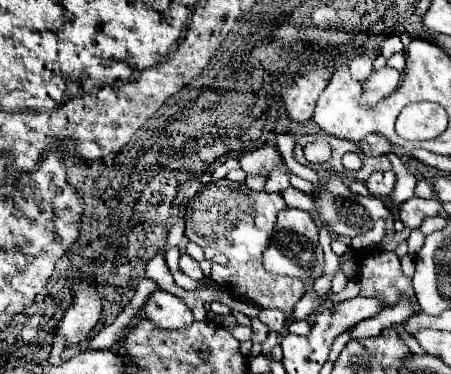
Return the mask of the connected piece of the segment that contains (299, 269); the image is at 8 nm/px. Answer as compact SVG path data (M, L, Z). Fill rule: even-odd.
M286 208L278 214L278 222L274 226L274 236L270 240L270 246L266 248L262 256L262 264L266 272L274 276L292 276L302 282L316 280L322 276L324 270L324 252L318 244L318 228L314 220L296 208Z

